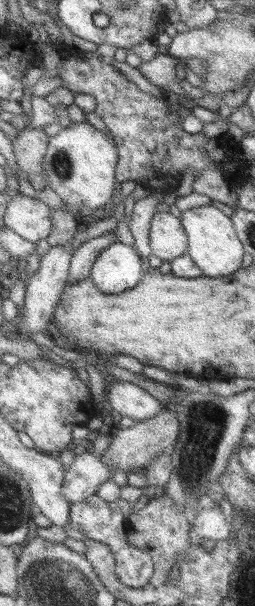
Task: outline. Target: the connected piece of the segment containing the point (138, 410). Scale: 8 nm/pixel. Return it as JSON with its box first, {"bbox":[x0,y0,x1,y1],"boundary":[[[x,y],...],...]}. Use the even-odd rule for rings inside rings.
{"bbox":[106,381,167,422],"boundary":[[[112,381],[106,392],[114,415],[131,417],[134,422],[151,419],[167,408],[148,390],[131,382]]]}

